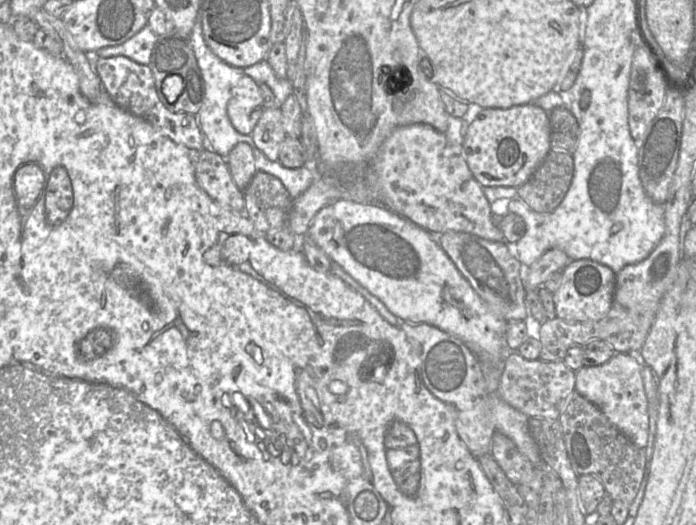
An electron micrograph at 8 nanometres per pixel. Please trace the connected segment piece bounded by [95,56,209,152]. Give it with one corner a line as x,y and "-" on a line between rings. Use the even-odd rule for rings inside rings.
125,56
95,58
96,73
104,90
117,106
144,119
157,131
191,151
209,148
195,115
169,110
158,97
155,79
148,65
139,64

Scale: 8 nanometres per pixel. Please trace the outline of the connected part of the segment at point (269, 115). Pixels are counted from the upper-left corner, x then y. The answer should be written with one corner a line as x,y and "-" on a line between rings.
265,108
251,137
256,147
271,161
278,161
280,148
287,135
280,108

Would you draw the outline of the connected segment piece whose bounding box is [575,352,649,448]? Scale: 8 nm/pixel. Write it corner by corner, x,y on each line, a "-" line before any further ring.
617,352
601,365
581,367
575,372
575,392
597,406
635,445
646,447
649,432
648,400
640,365
628,353

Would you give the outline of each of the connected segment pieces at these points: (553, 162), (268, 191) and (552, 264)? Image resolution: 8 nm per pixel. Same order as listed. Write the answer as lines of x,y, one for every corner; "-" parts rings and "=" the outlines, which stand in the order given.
551,149
528,180
517,188
517,197
536,212
552,212
568,192
573,174
572,154
=
257,171
243,191
244,214
262,234
287,227
293,201
275,176
=
560,249
545,251
526,269
522,265
522,281
526,290
537,290
555,272
561,271
571,259

